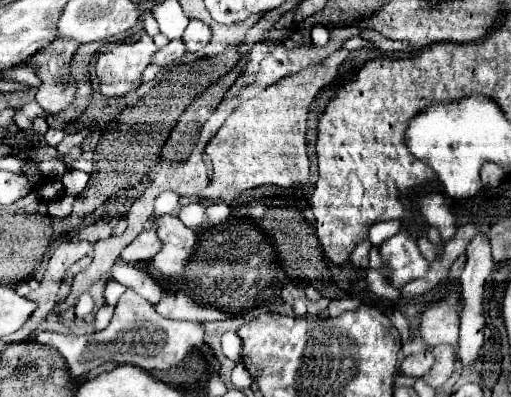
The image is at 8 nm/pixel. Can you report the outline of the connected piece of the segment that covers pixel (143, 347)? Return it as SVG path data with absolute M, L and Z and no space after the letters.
M126 290L114 310L114 318L106 330L94 332L90 336L66 336L56 332L40 332L36 342L48 344L54 348L68 366L70 378L80 378L88 374L92 368L100 366L106 360L114 360L116 364L132 364L144 370L166 370L184 360L184 356L198 346L204 346L204 326L202 322L182 322L162 318L150 302L138 296L132 290Z

